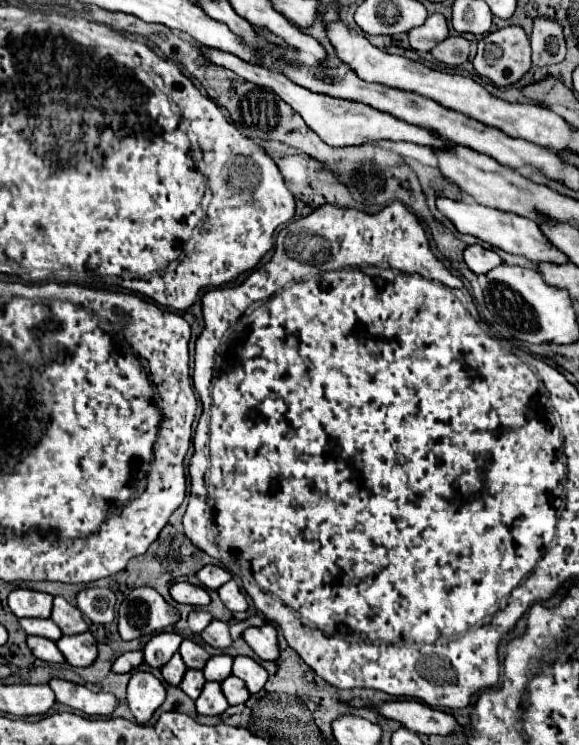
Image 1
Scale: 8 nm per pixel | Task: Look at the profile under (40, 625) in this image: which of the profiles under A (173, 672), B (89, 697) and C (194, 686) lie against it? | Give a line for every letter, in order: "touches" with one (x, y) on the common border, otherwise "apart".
A: apart
B: apart
C: apart

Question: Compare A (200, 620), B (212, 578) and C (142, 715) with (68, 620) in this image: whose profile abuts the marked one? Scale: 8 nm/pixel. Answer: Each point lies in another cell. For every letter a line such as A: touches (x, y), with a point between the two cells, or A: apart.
A: apart
B: apart
C: apart

